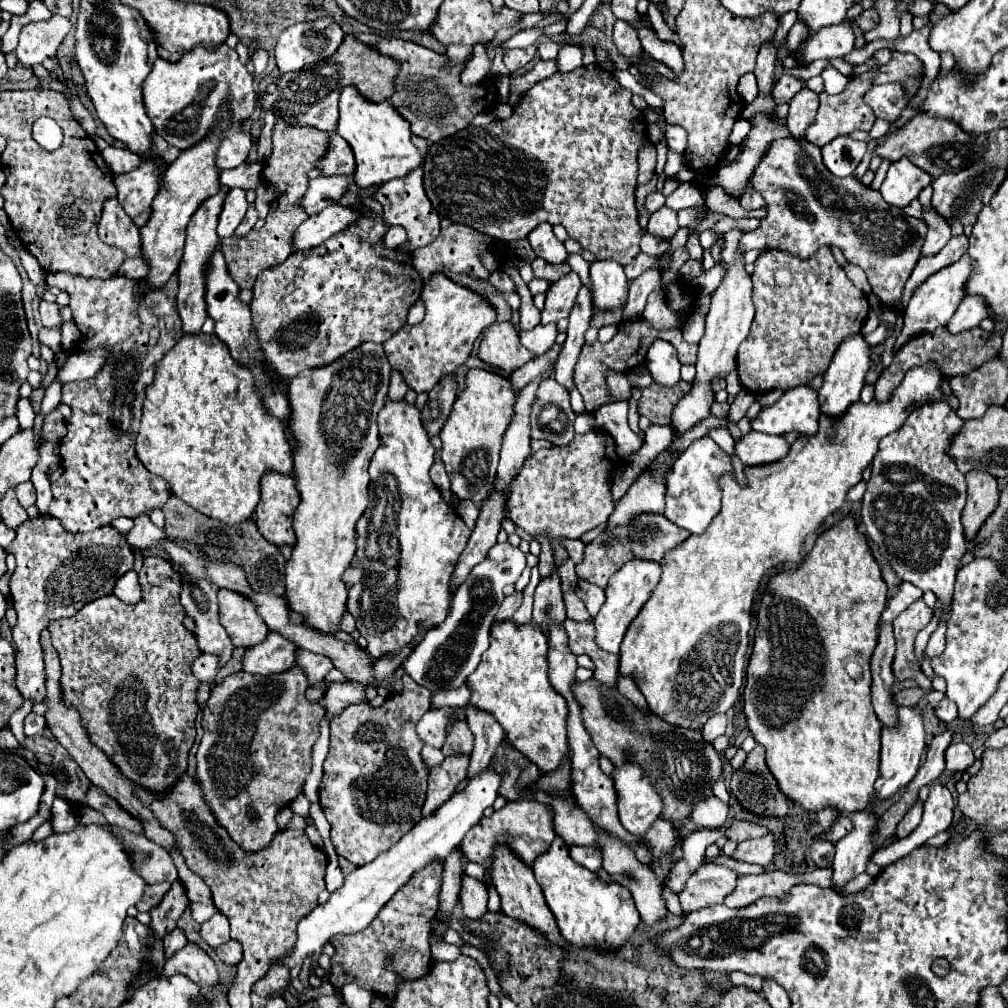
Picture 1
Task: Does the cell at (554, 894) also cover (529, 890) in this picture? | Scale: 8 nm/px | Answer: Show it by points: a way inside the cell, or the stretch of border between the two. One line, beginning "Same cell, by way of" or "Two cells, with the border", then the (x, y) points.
Two cells, with the border (532, 867), (535, 878), (542, 888), (547, 906), (549, 906), (550, 911), (555, 916), (560, 933), (570, 945)

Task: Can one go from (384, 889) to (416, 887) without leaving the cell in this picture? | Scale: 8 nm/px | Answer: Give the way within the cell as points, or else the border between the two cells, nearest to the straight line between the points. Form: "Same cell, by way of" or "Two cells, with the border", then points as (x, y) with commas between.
Two cells, with the border (381, 909), (386, 907), (387, 902), (391, 900), (395, 892), (398, 892), (411, 879), (411, 876), (414, 876), (414, 873), (421, 869)

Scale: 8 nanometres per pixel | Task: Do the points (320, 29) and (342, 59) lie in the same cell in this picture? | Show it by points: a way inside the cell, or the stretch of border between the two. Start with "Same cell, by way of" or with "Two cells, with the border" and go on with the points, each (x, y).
Two cells, with the border (283, 73), (299, 71), (301, 68), (314, 64), (316, 61), (326, 60), (329, 56), (333, 56), (346, 35)

